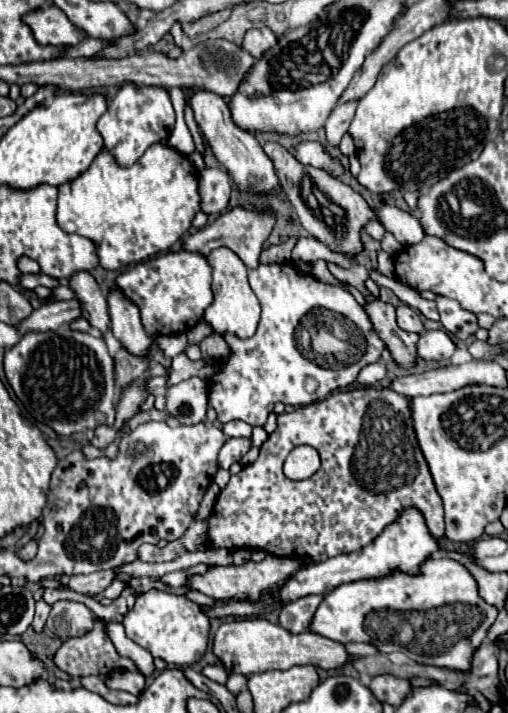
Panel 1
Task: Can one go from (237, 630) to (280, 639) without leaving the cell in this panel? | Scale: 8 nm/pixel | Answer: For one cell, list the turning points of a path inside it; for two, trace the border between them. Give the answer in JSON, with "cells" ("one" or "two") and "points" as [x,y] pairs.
{"cells":"one","points":[[277,646]]}

